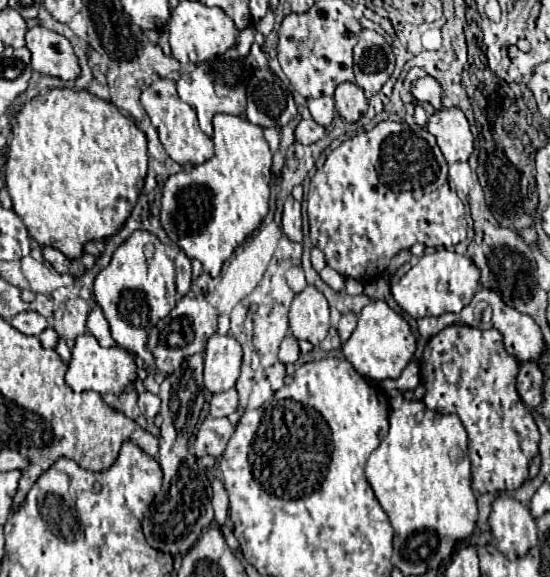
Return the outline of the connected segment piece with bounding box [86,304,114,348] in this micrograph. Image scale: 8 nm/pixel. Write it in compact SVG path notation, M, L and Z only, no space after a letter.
M94 304L92 306L92 310L90 310L90 314L88 314L88 320L86 320L86 328L88 328L88 332L102 344L102 346L114 346L114 340L112 340L112 336L110 336L110 328L108 328L108 322L106 322L106 318L102 316L102 310L100 310L100 306L98 304Z

